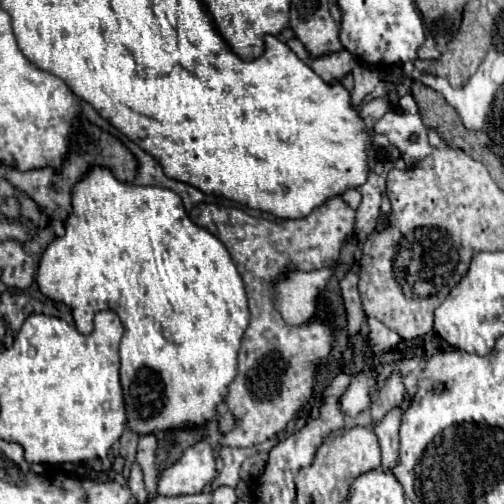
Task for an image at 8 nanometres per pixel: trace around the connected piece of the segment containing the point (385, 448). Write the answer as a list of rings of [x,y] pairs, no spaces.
[[[394,406],[386,412],[386,416],[374,426],[374,434],[380,440],[382,450],[382,468],[392,470],[392,464],[396,464],[398,456],[398,426],[400,426],[402,410],[400,406]]]

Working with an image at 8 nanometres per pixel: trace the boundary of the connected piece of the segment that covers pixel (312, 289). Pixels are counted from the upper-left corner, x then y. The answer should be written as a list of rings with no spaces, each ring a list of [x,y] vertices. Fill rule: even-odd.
[[[338,264],[316,272],[290,272],[288,278],[278,282],[276,308],[288,324],[302,324],[316,310],[316,296],[326,288]]]

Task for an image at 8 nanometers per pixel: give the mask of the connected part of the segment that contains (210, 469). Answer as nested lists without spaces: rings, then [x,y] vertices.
[[[196,444],[180,458],[180,464],[168,468],[160,474],[158,494],[162,496],[182,496],[200,494],[206,484],[216,480],[216,460],[210,444]]]

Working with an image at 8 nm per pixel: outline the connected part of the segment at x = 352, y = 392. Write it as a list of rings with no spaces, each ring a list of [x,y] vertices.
[[[358,374],[348,390],[340,396],[340,410],[348,416],[356,416],[360,414],[364,408],[370,406],[370,392],[374,390],[376,380],[368,374]]]

